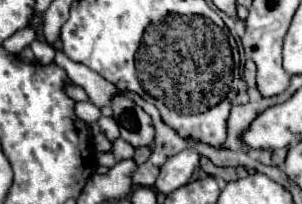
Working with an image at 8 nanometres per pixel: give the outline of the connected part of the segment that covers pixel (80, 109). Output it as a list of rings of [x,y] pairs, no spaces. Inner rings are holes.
[[[90,101],[76,103],[76,105],[74,105],[74,113],[76,113],[78,119],[82,119],[82,121],[86,121],[86,123],[98,121],[98,117],[100,117],[100,109],[94,107]]]

